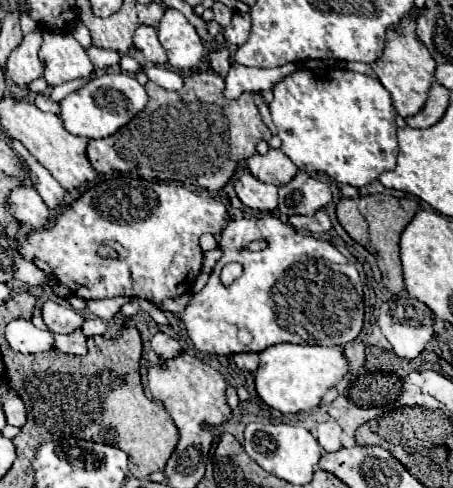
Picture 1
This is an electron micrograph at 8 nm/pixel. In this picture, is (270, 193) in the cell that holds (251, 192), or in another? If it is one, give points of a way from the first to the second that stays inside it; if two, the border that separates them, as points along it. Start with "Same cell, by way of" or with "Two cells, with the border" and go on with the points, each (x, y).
Same cell, by way of (260, 204)

